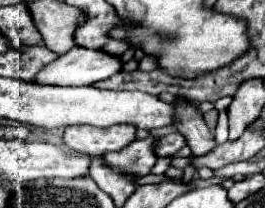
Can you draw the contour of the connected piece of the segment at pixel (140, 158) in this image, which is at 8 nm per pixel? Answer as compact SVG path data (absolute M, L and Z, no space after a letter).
M149 135L147 139L141 139L141 141L135 139L129 147L125 147L117 153L107 153L105 161L107 161L107 165L113 165L125 173L133 171L135 175L137 173L147 175L157 161L155 143L157 143L157 137L153 137L153 135Z

